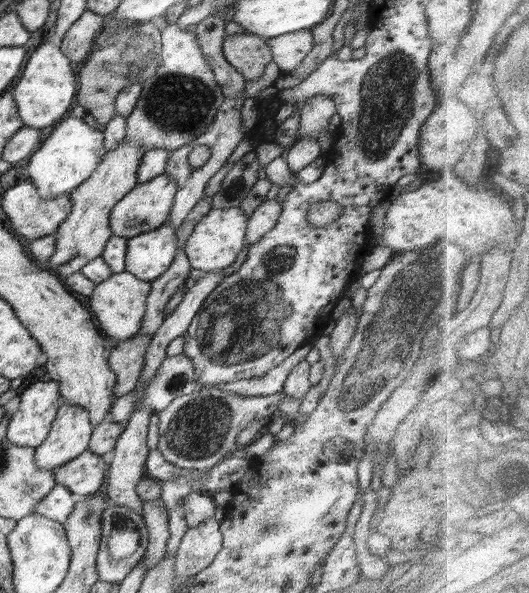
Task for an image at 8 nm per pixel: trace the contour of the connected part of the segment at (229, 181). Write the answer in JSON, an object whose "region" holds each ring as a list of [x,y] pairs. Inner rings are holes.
{"region":[[[251,151],[241,157],[234,164],[233,169],[225,175],[221,182],[221,189],[213,195],[211,208],[230,209],[240,207],[241,201],[249,195],[261,170],[255,151]]]}

